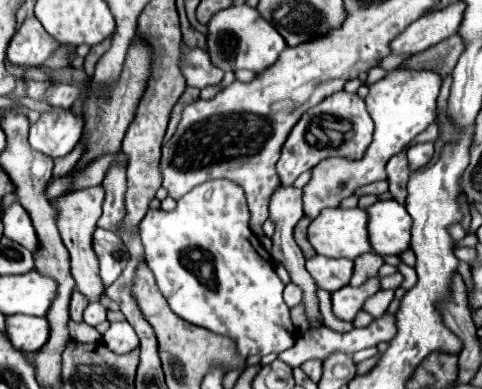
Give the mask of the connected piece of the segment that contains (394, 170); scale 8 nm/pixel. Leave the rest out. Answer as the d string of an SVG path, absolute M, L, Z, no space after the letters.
M406 146L402 152L394 154L388 164L386 164L386 172L388 172L388 184L390 184L390 194L396 202L400 202L404 206L406 196L408 196L408 176L412 174L408 168L408 160L406 160L406 152L410 146Z

